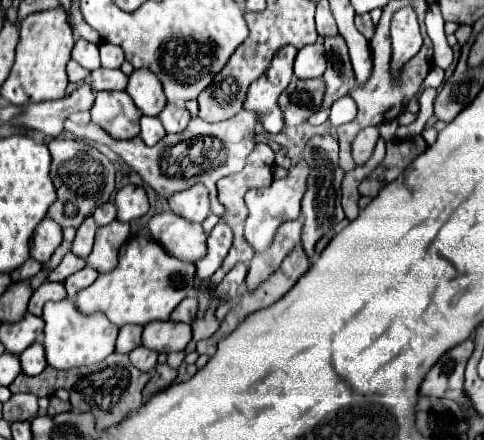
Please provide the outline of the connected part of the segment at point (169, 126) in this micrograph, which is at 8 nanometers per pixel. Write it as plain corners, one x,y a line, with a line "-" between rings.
172,103
166,105
166,109
158,115
158,119
162,121
166,133
180,133
186,129
188,121
190,121
190,113
182,107
176,107

